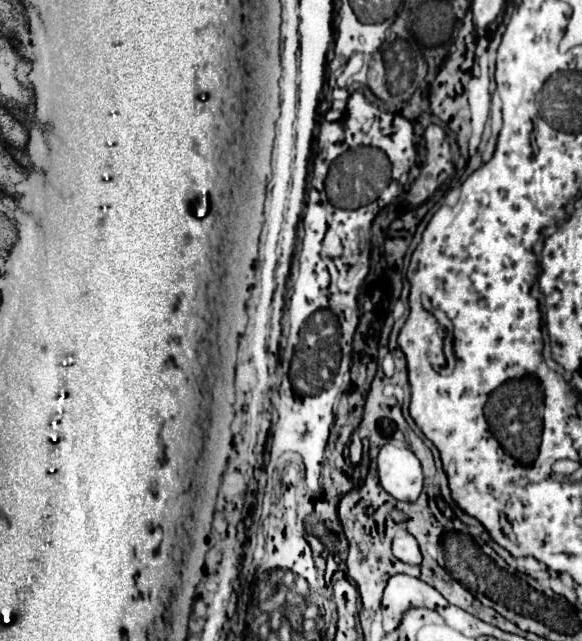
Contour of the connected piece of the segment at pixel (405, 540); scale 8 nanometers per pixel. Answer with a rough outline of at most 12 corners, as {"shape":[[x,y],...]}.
{"shape":[[405,530],[393,540],[393,554],[405,564],[421,564],[419,544]]}

